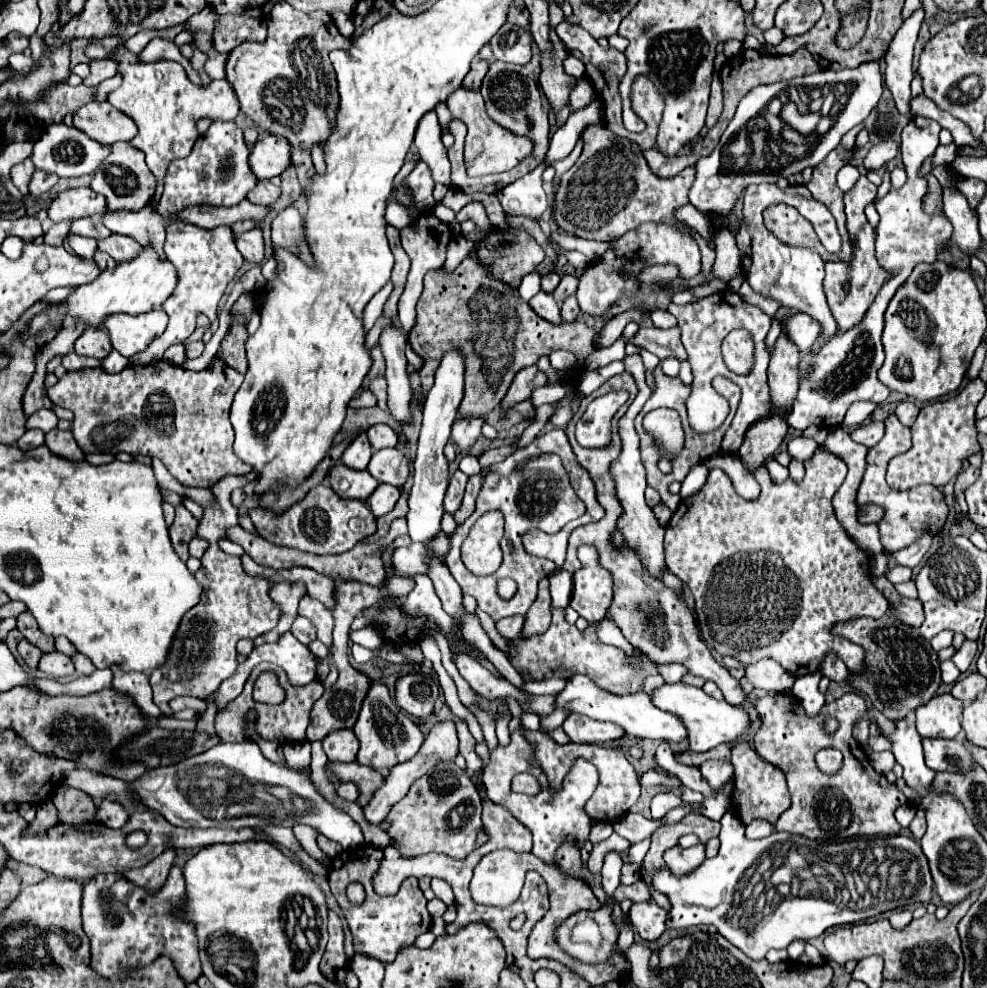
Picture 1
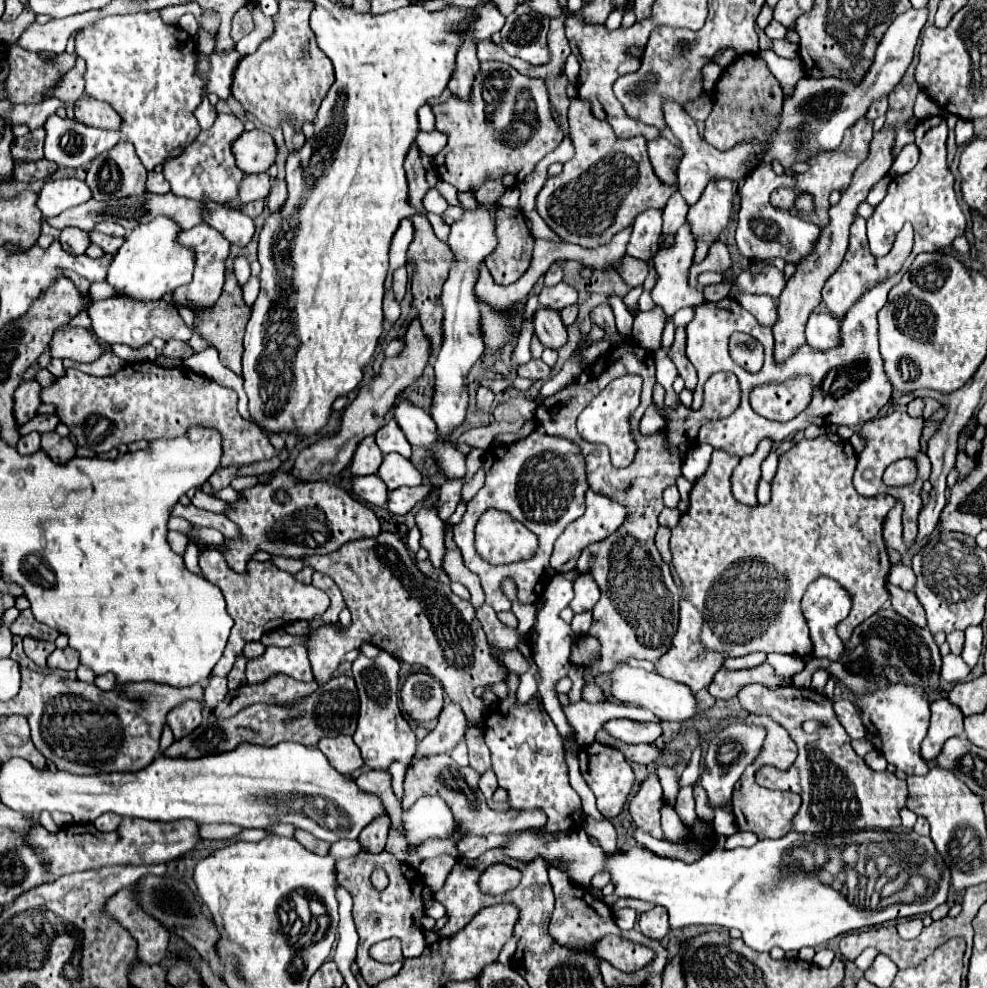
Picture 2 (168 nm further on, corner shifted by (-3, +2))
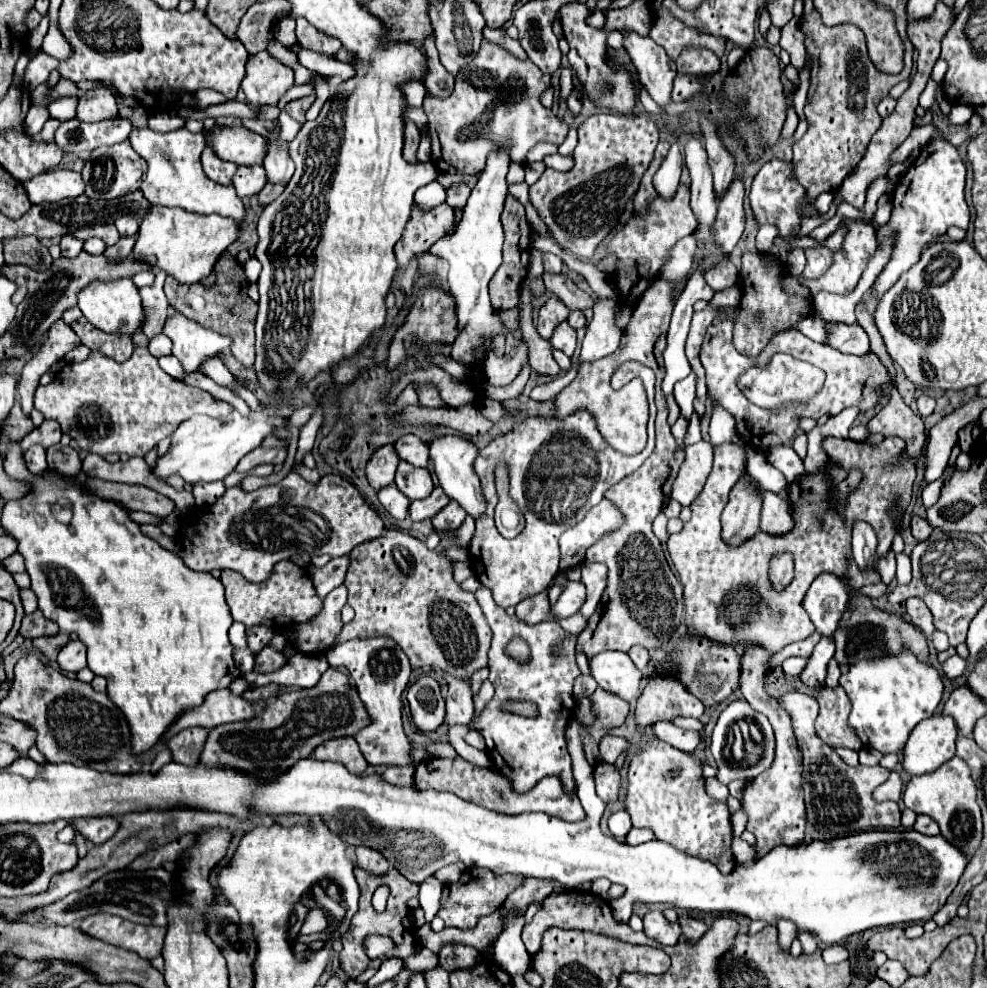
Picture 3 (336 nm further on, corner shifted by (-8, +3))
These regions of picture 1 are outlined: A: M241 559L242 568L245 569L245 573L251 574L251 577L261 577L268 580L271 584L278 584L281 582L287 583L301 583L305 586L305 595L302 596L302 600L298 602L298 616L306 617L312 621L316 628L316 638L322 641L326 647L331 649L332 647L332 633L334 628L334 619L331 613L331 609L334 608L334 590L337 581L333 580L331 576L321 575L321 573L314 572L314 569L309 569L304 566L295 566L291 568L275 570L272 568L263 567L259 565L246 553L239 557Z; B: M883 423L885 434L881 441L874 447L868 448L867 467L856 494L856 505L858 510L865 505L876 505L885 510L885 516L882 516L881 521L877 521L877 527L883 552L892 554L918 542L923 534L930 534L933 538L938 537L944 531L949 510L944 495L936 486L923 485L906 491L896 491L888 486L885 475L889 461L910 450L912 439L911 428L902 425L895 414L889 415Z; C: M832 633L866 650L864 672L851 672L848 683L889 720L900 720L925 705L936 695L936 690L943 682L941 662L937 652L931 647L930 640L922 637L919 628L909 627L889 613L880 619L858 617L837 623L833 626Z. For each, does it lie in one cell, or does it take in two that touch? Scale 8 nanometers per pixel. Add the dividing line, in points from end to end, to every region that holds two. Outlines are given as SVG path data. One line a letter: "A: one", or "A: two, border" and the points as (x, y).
A: two, border (305, 594), (307, 593), (317, 598), (330, 610)
B: one
C: one

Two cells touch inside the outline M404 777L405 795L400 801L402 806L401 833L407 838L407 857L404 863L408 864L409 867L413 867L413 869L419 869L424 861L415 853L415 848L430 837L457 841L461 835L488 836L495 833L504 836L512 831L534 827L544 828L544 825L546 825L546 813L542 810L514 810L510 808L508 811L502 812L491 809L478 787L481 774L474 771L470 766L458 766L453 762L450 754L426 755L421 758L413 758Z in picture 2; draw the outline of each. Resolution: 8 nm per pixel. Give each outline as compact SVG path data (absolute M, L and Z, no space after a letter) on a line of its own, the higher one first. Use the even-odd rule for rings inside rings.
M450 754L413 758L404 777L405 795L400 801L402 808L413 805L413 802L421 796L439 796L449 805L463 836L488 836L491 833L504 836L512 831L534 827L544 828L546 825L546 813L542 810L514 810L510 808L508 811L502 812L491 809L478 787L481 774L470 766L458 766L453 762Z
M421 796L413 805L402 808L401 833L407 838L404 863L413 869L419 869L424 861L415 853L423 841L430 837L457 841L462 835L449 805L439 796Z

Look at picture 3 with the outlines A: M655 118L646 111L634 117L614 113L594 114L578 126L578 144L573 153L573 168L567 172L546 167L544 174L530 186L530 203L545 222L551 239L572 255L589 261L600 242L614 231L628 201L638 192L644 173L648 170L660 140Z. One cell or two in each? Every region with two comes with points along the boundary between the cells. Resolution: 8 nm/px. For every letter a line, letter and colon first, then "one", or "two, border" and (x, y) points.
A: one

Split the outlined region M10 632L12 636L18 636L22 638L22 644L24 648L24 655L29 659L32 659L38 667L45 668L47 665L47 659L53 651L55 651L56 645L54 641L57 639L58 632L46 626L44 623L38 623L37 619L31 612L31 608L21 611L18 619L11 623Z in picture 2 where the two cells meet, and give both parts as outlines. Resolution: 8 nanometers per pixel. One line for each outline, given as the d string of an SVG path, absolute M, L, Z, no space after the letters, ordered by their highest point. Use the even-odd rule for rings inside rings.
M31 608L21 611L18 619L11 623L10 632L12 636L21 638L33 637L40 641L54 642L57 639L58 632L46 626L44 623L38 623L31 612Z
M29 636L22 638L22 644L24 655L32 659L40 668L46 667L49 655L51 655L56 648L54 642L40 641L40 639Z

